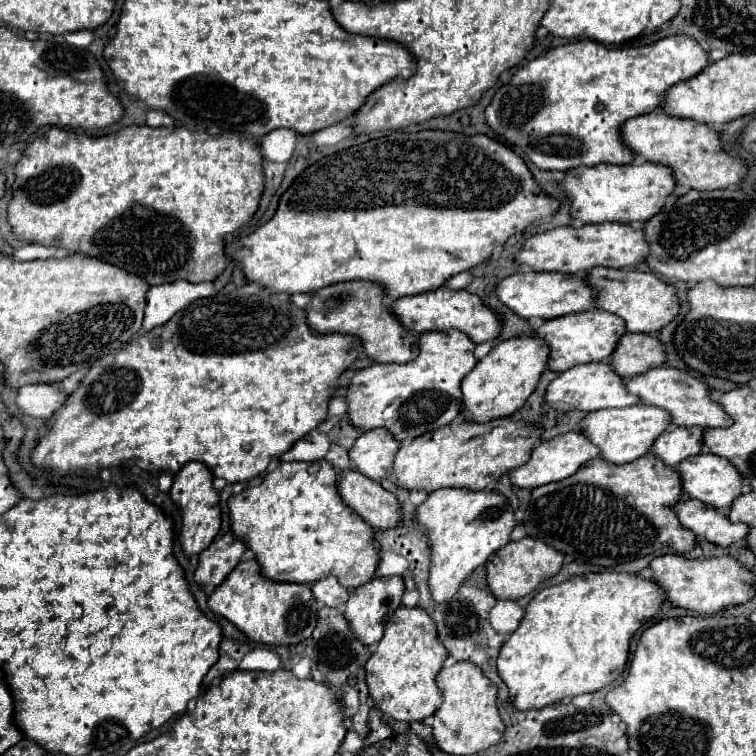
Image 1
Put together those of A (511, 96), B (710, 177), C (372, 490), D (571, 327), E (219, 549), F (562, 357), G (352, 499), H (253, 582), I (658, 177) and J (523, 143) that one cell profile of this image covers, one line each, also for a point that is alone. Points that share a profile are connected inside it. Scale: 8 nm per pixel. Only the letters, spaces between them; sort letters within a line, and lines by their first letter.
A J
B
C G
D F
E
H
I

